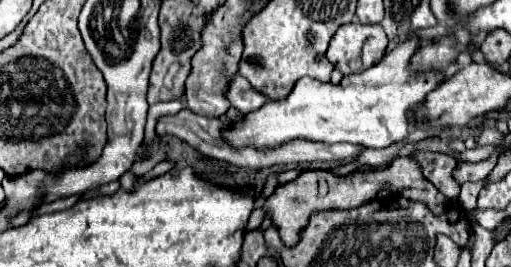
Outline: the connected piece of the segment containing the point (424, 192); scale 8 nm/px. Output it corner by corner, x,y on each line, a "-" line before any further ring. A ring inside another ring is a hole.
396,158
386,168
350,172
346,176
336,176
328,170
304,170
298,174
296,180
276,186
276,190
266,198
264,218
272,220
272,226
278,228
282,242
288,248
292,248
294,244
298,244
298,240
306,228
306,220
310,220
310,216
314,212
350,210
350,208
368,204
370,200
376,200
378,192
382,192
382,190
388,190
398,196
406,196
410,200
422,200
422,202
426,202
426,206
432,212
442,212
442,204
446,204
446,200
450,200
448,196
442,196
442,192
438,192
438,188
434,188
434,184
430,184
430,180
426,180
422,176
422,172
414,164
414,160

